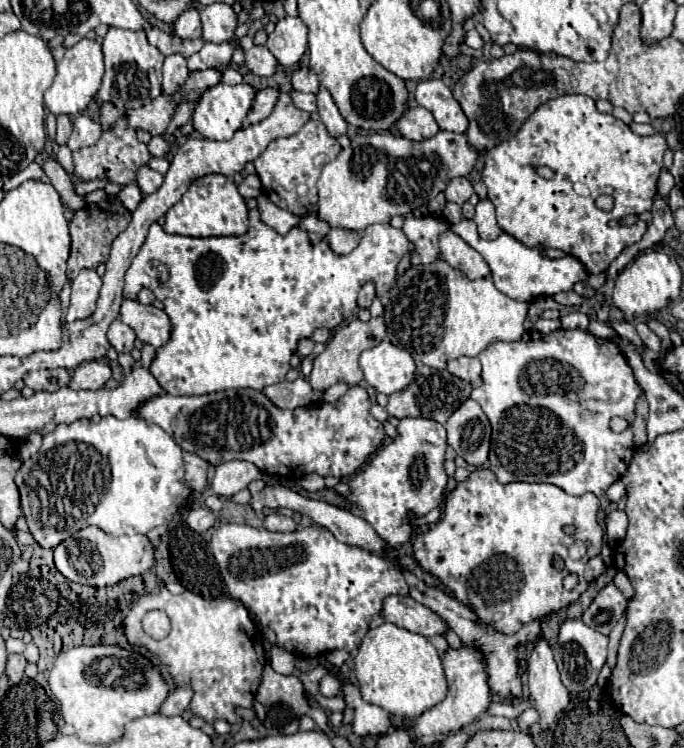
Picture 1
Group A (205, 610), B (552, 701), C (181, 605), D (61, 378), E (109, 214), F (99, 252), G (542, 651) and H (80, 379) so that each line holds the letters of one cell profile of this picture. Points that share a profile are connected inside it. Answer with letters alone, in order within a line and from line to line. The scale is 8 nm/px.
A C
B G
D
E F
H

